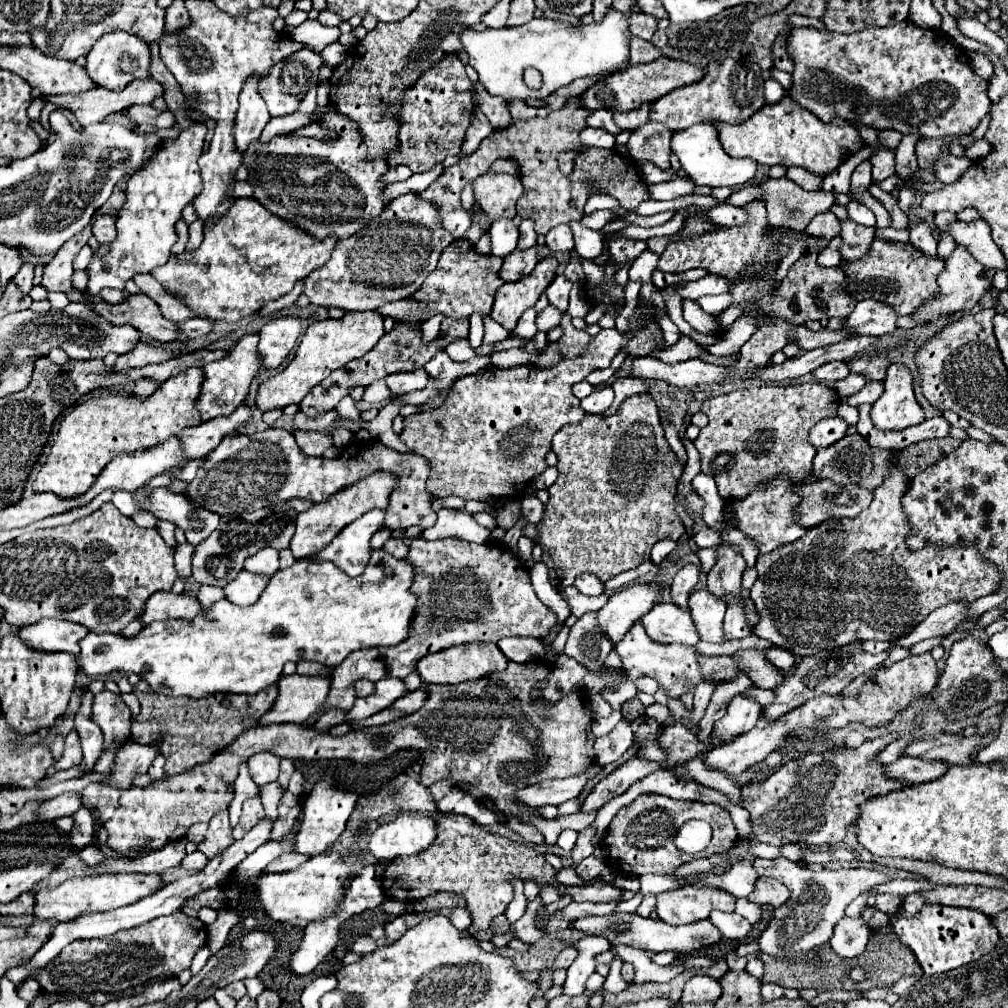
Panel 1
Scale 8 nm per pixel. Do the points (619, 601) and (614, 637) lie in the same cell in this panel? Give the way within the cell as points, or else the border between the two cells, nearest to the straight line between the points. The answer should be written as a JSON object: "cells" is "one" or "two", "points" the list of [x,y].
{"cells":"one","points":[[620,619]]}

